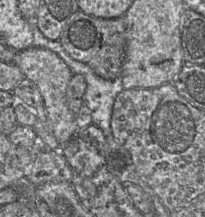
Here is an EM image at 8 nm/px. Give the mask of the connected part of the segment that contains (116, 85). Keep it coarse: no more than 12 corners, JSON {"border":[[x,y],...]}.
{"border":[[33,27],[33,46],[56,53],[86,82],[84,103],[92,124],[111,135],[121,79],[105,80],[72,59],[61,43]]}

